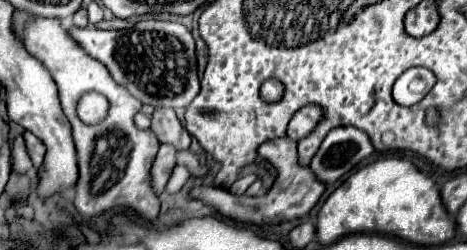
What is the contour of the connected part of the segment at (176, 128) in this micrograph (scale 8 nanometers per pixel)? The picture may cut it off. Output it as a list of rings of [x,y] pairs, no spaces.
[[[155,108],[151,118],[151,132],[161,144],[171,144],[177,150],[187,150],[191,144],[191,136],[181,126],[173,108]]]

